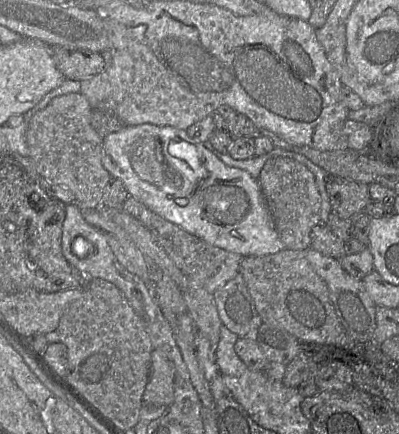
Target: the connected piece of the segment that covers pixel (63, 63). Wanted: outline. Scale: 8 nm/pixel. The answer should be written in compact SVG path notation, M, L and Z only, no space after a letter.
M50 47L57 69L67 80L83 81L105 69L101 53Z

